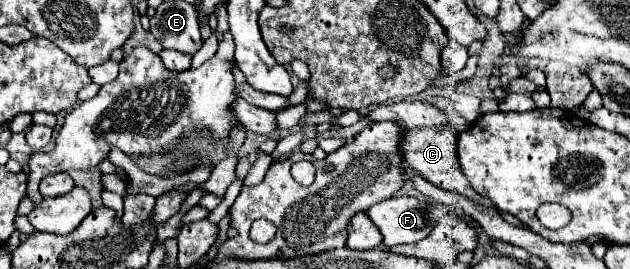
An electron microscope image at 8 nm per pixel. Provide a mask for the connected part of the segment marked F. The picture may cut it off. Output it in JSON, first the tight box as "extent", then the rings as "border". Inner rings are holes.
{"extent":[366,196,446,248],"border":[[[394,196],[384,202],[374,204],[372,208],[368,208],[366,214],[380,230],[380,234],[384,238],[384,246],[390,248],[396,244],[410,244],[410,242],[418,242],[418,240],[426,238],[434,230],[436,222],[446,214],[446,206],[436,206],[436,202],[418,200],[412,196]]]}

